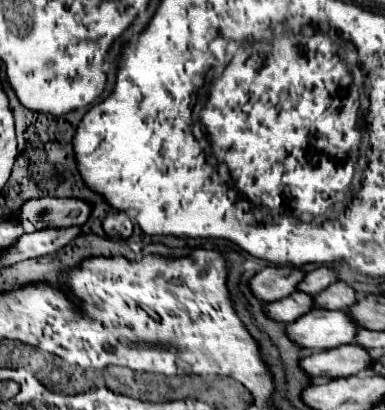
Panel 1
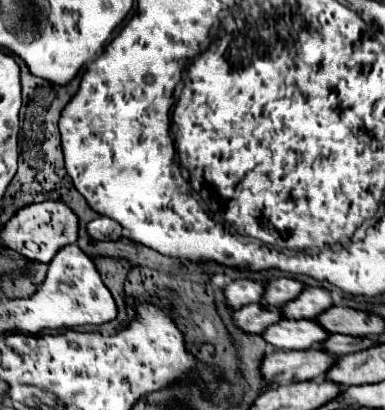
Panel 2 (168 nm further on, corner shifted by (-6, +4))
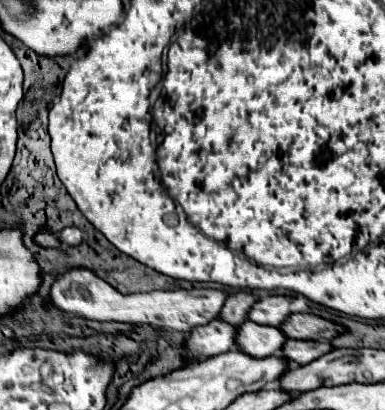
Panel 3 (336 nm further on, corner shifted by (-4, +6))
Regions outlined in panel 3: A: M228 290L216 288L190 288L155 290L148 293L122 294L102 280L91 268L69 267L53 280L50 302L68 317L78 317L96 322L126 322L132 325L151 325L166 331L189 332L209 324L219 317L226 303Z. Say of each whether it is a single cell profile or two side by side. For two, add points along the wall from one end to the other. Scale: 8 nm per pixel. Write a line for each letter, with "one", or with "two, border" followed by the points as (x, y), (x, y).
A: one

